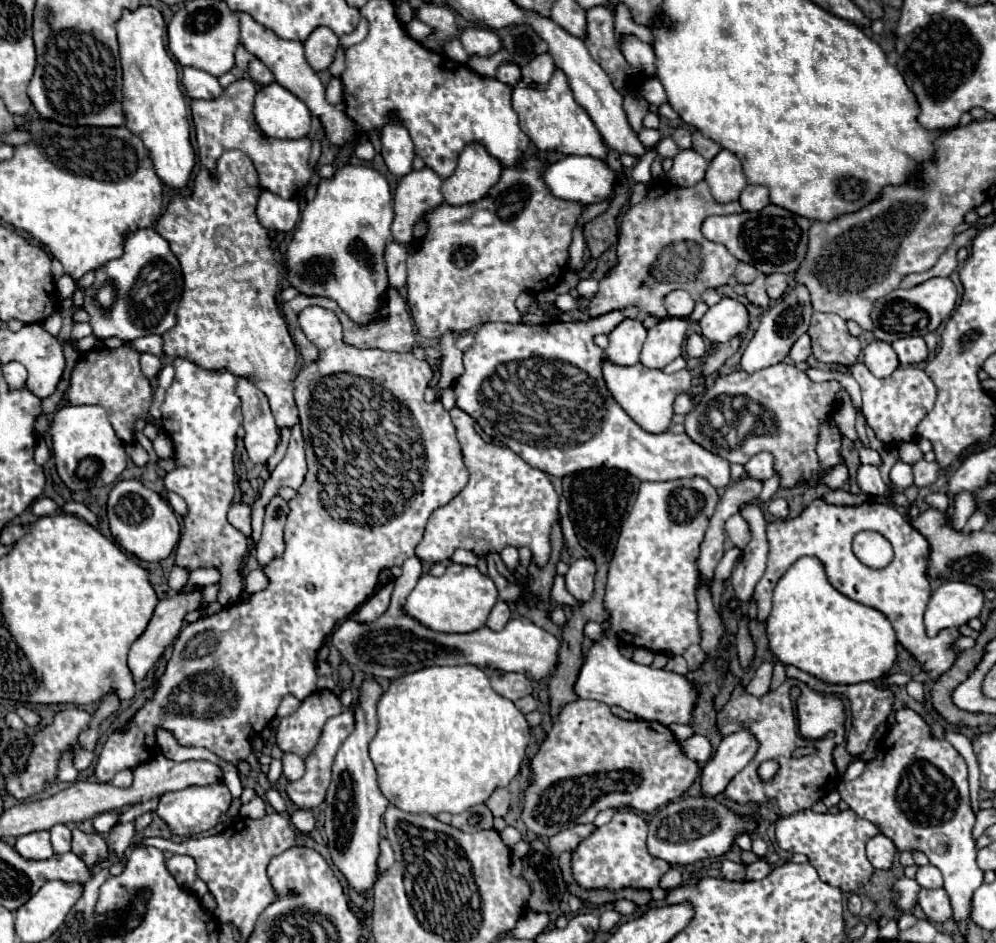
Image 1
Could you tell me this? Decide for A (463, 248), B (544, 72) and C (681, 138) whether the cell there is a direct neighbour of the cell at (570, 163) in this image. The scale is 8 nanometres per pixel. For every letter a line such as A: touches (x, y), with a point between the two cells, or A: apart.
A: touches (553, 193)
B: apart
C: apart

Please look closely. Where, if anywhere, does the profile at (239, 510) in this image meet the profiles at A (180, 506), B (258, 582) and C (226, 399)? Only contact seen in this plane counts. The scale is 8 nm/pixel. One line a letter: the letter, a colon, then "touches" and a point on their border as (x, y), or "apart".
A: apart
B: apart
C: touches (233, 525)

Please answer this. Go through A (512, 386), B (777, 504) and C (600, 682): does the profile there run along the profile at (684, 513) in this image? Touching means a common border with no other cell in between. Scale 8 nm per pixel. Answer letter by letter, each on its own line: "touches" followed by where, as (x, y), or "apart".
A: touches (685, 477)
B: apart
C: touches (614, 633)

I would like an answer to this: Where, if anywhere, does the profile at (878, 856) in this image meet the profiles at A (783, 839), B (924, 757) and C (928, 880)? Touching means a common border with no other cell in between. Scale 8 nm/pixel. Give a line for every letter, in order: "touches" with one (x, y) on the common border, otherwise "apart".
A: touches (865, 851)
B: touches (890, 839)
C: apart

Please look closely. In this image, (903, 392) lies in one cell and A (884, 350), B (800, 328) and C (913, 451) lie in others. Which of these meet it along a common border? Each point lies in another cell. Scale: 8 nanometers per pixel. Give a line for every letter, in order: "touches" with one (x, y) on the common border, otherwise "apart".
A: touches (875, 375)
B: apart
C: touches (906, 441)

